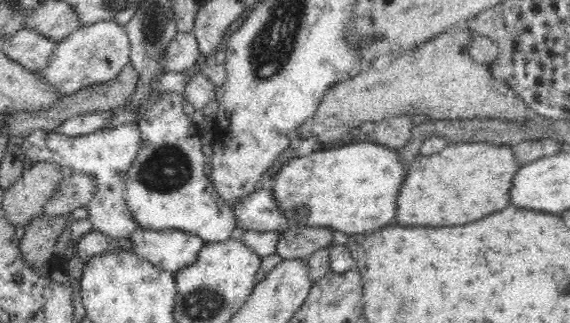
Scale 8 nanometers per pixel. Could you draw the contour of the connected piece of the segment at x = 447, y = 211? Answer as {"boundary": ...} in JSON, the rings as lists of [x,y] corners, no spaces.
{"boundary":[[[486,142],[447,144],[438,154],[419,156],[407,166],[407,173],[397,196],[394,223],[400,226],[432,226],[432,228],[458,226],[498,212],[506,208],[506,204],[510,202],[508,192],[519,168],[520,164],[516,162],[513,147],[496,146]]]}

